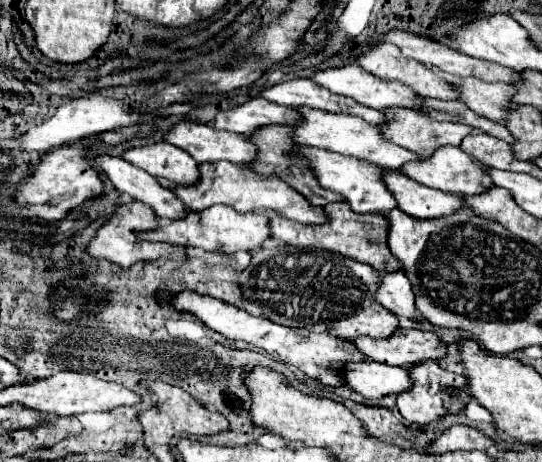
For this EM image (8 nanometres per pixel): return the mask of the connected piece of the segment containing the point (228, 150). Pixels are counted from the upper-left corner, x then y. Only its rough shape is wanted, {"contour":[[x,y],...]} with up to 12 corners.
{"contour":[[183,120],[163,140],[199,164],[245,164],[253,146],[243,134]]}

